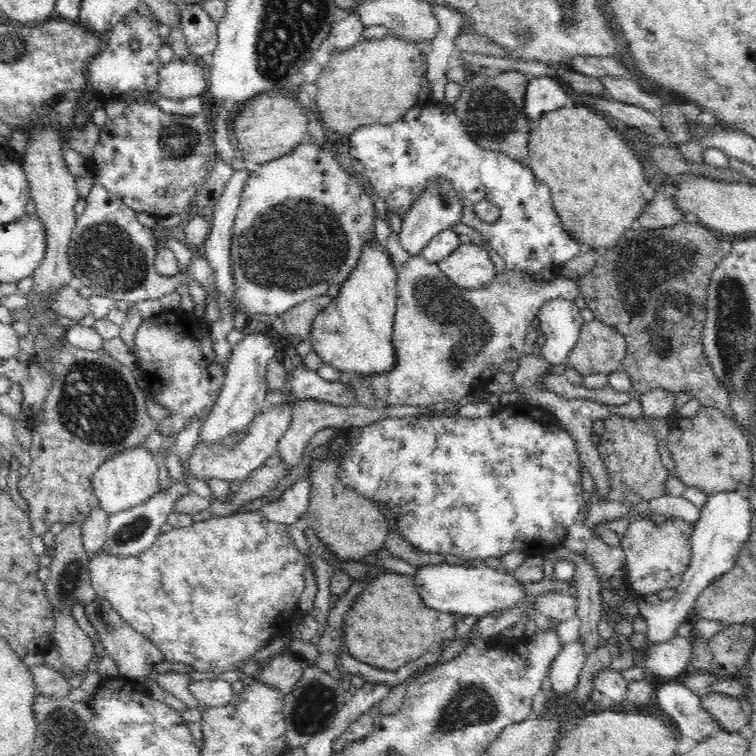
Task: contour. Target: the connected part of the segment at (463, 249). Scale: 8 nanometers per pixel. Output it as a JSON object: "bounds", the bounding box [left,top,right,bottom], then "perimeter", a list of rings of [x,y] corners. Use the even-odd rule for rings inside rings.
{"bounds":[437,243,498,290],"perimeter":[[[474,243],[460,244],[437,265],[456,286],[466,290],[486,288],[498,273],[488,251]]]}

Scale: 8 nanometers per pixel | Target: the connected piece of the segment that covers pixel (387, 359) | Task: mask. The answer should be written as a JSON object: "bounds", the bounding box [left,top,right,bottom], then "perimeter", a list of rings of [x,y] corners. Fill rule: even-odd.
{"bounds":[310,238,397,375],"perimeter":[[[378,238],[372,243],[364,244],[362,248],[362,254],[360,254],[360,260],[356,264],[356,268],[352,269],[350,276],[339,285],[339,292],[335,298],[332,298],[332,302],[324,310],[321,310],[314,319],[312,324],[312,330],[310,330],[311,348],[321,357],[324,363],[332,365],[334,368],[340,370],[344,375],[358,374],[358,375],[376,375],[384,374],[384,372],[390,372],[394,366],[396,366],[396,351],[394,351],[394,345],[392,345],[392,334],[394,332],[394,316],[396,314],[396,298],[397,298],[397,270],[394,268],[388,253],[385,248],[381,247],[378,243]]]}

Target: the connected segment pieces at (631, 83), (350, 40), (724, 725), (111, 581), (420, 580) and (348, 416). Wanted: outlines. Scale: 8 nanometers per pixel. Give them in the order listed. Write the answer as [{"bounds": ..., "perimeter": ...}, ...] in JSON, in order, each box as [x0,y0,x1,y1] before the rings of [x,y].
[{"bounds":[600,76,663,113],"perimeter":[[[605,76],[600,82],[606,89],[606,98],[628,105],[636,105],[653,113],[660,113],[663,100],[654,94],[644,92],[634,79],[624,77]]]},{"bounds":[326,9,364,52],"perimeter":[[[357,9],[350,10],[346,18],[336,22],[330,30],[330,34],[326,37],[326,46],[329,52],[334,50],[348,50],[352,45],[363,40],[364,26],[360,21]]]},{"bounds":[700,692,749,731],"perimeter":[[[702,692],[700,697],[702,706],[714,716],[723,731],[747,731],[749,720],[742,711],[739,698],[710,692]]]},{"bounds":[88,511,307,674],"perimeter":[[[259,511],[238,512],[226,517],[213,517],[204,522],[196,522],[186,527],[174,527],[172,530],[160,533],[156,542],[148,550],[136,556],[114,556],[106,551],[98,552],[98,556],[91,558],[88,566],[89,576],[96,596],[112,603],[112,607],[122,615],[124,622],[132,626],[134,630],[150,639],[163,654],[165,660],[170,662],[182,662],[192,666],[198,672],[212,672],[212,674],[224,674],[228,670],[239,670],[250,658],[273,639],[280,635],[286,635],[295,612],[298,610],[298,600],[305,588],[304,570],[307,567],[307,557],[292,541],[292,535],[288,527],[283,523],[276,523],[265,518]]]},{"bounds":[416,562,524,617],"perimeter":[[[446,562],[416,568],[416,588],[422,600],[434,610],[453,613],[457,617],[486,616],[494,610],[505,611],[519,605],[524,599],[522,584],[516,581],[513,574],[501,568],[490,568],[486,564],[466,567],[450,565]]]},{"bounds":[276,399,445,470],"perimeter":[[[304,399],[297,400],[291,403],[292,405],[292,420],[287,431],[279,441],[276,456],[283,460],[289,470],[297,466],[303,458],[303,453],[307,448],[307,443],[314,437],[318,430],[323,428],[335,428],[337,431],[348,430],[350,427],[365,427],[375,423],[376,420],[383,418],[402,418],[407,416],[434,416],[440,417],[444,414],[445,406],[432,408],[432,406],[420,407],[410,405],[384,405],[381,404],[376,407],[368,408],[359,405],[358,407],[351,408],[337,408],[332,406],[331,403],[321,401],[318,399]]]}]

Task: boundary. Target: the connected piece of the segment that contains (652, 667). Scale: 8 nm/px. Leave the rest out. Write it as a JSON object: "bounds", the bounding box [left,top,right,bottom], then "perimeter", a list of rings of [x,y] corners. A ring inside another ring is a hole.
{"bounds":[643,637,692,680],"perimeter":[[[674,637],[648,648],[643,667],[651,676],[663,676],[673,680],[680,672],[690,668],[692,641],[689,637]]]}

